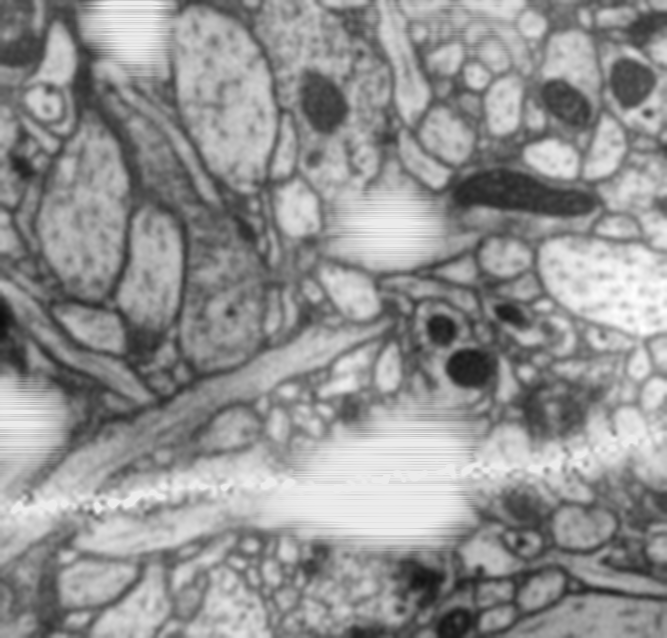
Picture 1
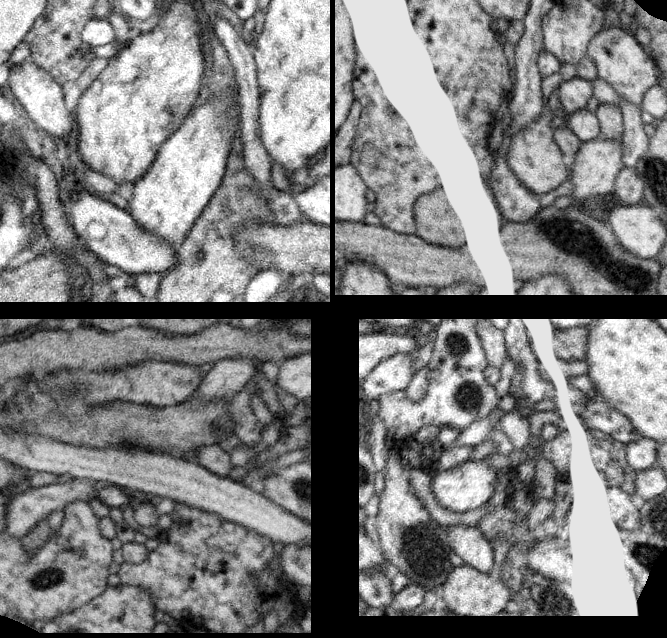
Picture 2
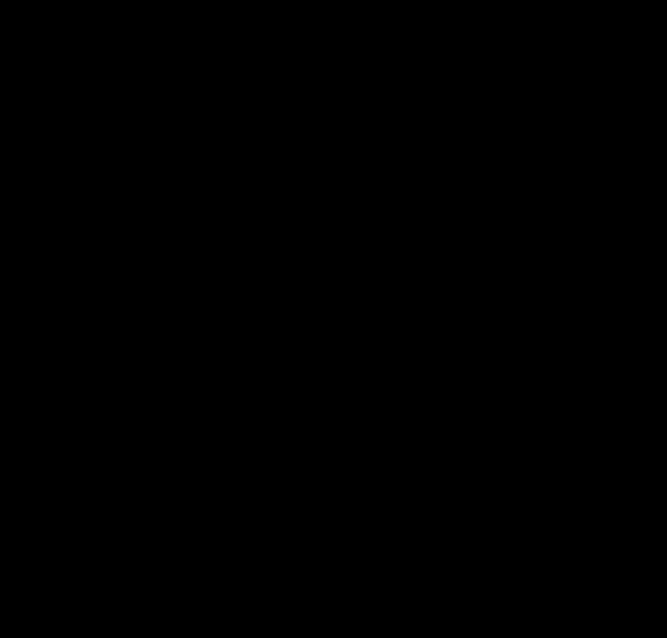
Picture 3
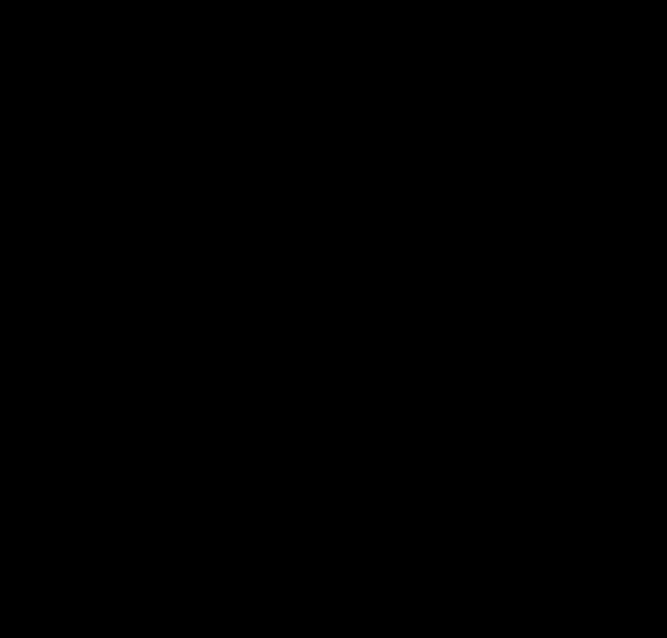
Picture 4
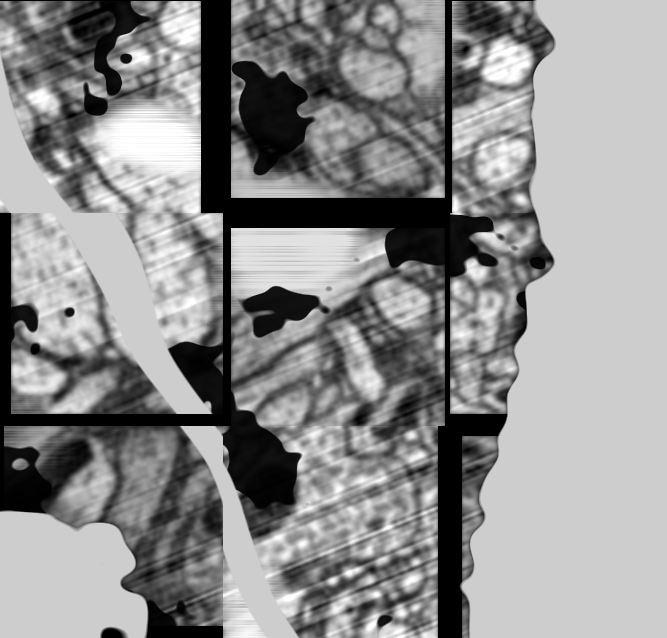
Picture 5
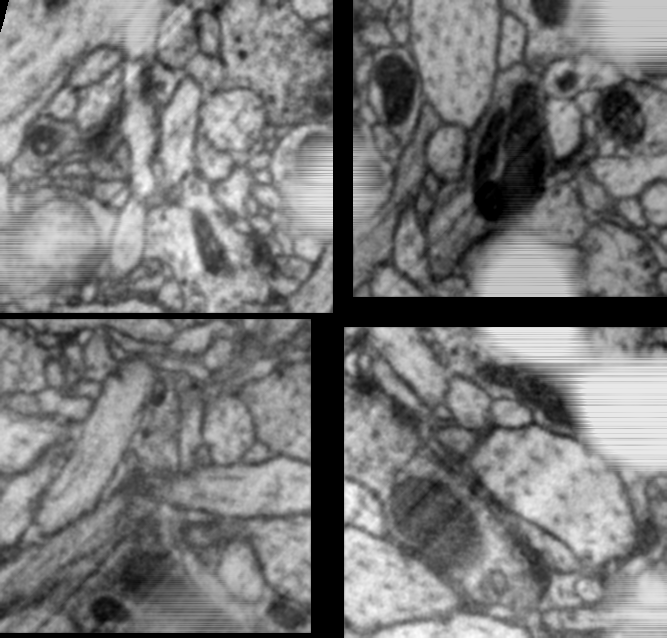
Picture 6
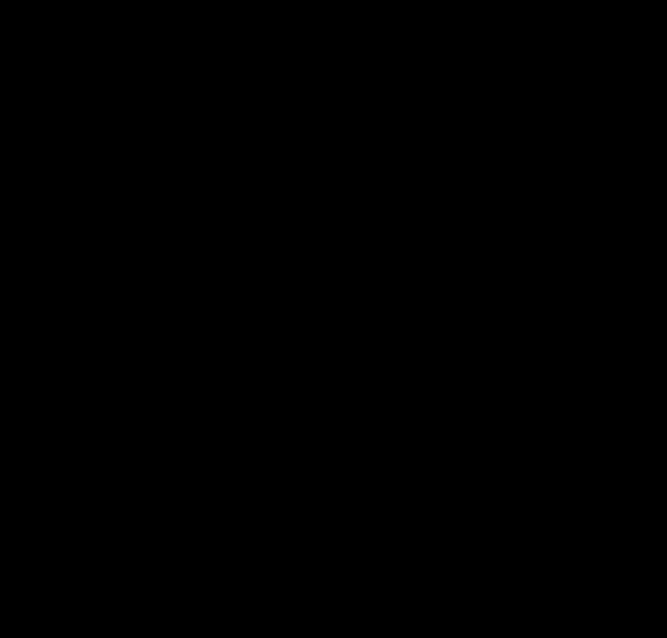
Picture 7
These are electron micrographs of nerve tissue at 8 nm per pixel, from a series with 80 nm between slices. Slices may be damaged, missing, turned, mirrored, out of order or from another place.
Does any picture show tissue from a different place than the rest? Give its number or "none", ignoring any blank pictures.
none

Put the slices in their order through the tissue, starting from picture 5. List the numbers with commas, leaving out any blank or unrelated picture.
5, 2, 1, 6

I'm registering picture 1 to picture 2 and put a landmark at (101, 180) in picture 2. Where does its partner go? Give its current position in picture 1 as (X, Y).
(83, 286)

